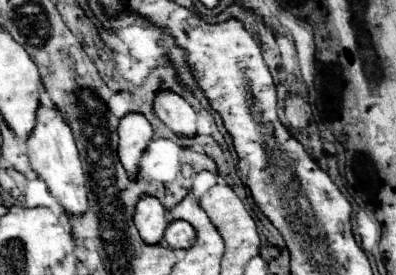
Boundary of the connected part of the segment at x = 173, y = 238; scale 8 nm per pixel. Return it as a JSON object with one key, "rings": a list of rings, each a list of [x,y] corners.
{"rings":[[[172,220],[164,232],[164,242],[170,248],[190,248],[196,242],[196,232],[188,222]]]}

